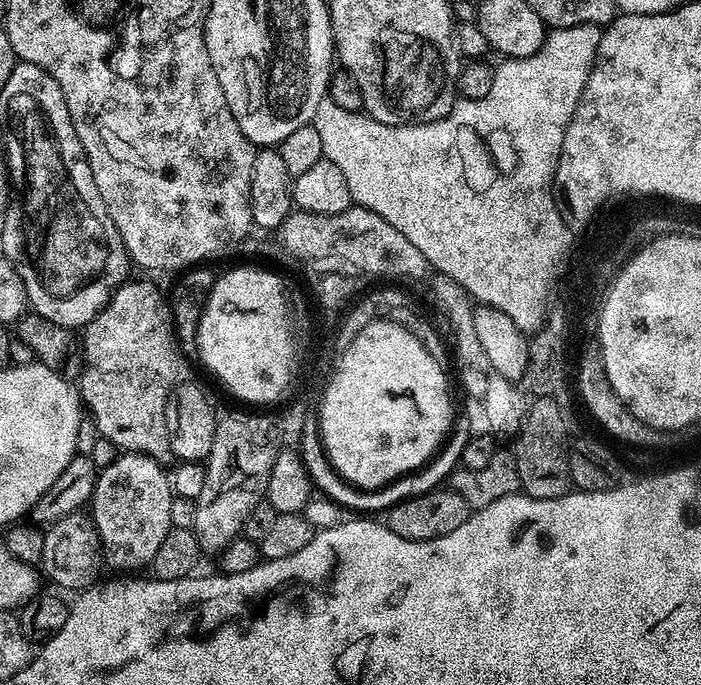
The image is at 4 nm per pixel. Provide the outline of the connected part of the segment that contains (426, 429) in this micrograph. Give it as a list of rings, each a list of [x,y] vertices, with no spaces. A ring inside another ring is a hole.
[[[381,318],[370,322],[362,330],[362,334],[358,334],[358,338],[354,338],[354,342],[350,342],[348,349],[342,354],[342,360],[337,363],[337,374],[334,376],[336,384],[333,384],[328,391],[328,401],[320,402],[318,406],[320,409],[320,412],[318,411],[320,436],[328,439],[326,450],[329,461],[333,469],[347,483],[361,490],[376,490],[385,484],[391,484],[394,480],[399,480],[401,476],[407,476],[408,473],[423,468],[436,455],[438,449],[445,443],[446,437],[454,424],[454,419],[452,420],[452,400],[448,397],[448,380],[444,377],[444,367],[445,365],[441,361],[435,360],[429,354],[426,346],[422,346],[422,342],[418,342],[418,338],[414,338],[414,334],[410,334],[410,330],[398,326],[390,318]]]

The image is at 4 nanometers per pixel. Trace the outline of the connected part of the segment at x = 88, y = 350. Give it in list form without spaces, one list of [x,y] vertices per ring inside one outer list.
[[[129,279],[112,293],[101,312],[84,325],[82,351],[84,369],[78,381],[80,399],[90,420],[96,424],[99,435],[124,452],[141,452],[161,462],[167,461],[172,456],[172,439],[168,433],[168,401],[181,379],[182,357],[182,349],[176,343],[169,297],[165,293],[163,296],[159,286],[148,280]]]

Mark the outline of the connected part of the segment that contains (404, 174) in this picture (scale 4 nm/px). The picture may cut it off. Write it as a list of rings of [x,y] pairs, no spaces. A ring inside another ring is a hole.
[[[595,27],[553,28],[547,33],[544,45],[534,55],[517,60],[508,58],[500,62],[504,64],[495,65],[494,86],[490,89],[490,94],[486,94],[486,98],[481,100],[461,99],[447,116],[429,124],[383,124],[370,115],[350,112],[346,116],[349,125],[339,124],[336,120],[329,122],[329,129],[327,128],[326,132],[327,147],[331,151],[333,148],[337,152],[337,154],[335,153],[337,157],[352,155],[348,164],[346,162],[340,164],[340,169],[343,176],[346,177],[346,186],[350,186],[353,201],[359,207],[378,214],[378,218],[386,218],[386,222],[390,222],[390,226],[394,226],[394,230],[399,232],[410,230],[414,246],[418,246],[422,250],[429,265],[435,271],[437,268],[441,277],[453,280],[460,287],[465,287],[468,285],[468,280],[472,280],[472,288],[480,288],[480,294],[482,294],[482,290],[490,284],[490,280],[504,280],[504,284],[508,284],[512,280],[512,256],[520,256],[520,248],[528,248],[528,240],[536,240],[545,246],[548,243],[557,243],[558,237],[562,234],[565,223],[553,190],[556,163],[562,150],[562,138],[566,138],[566,126],[572,121],[574,110],[582,98],[582,90],[586,86],[597,54],[598,32]]]

